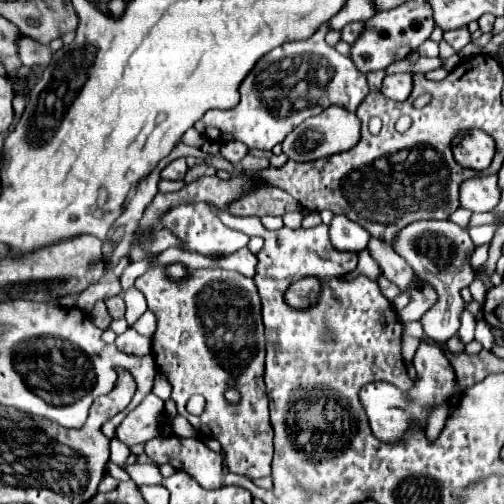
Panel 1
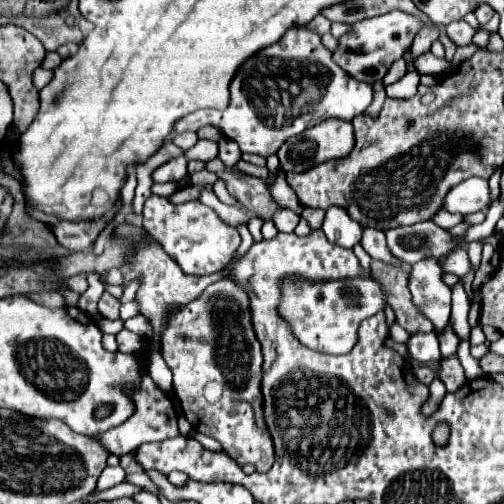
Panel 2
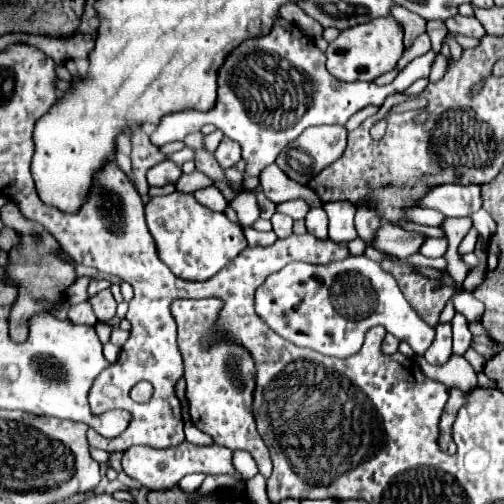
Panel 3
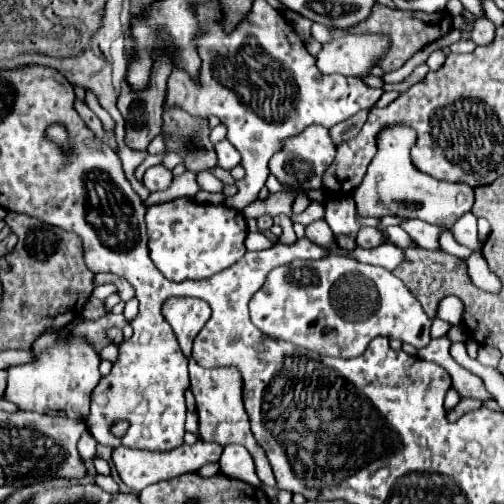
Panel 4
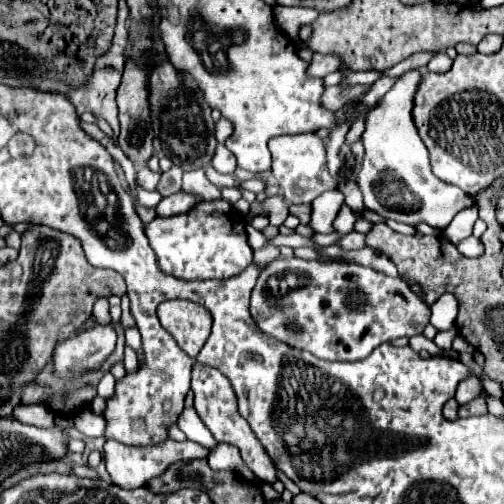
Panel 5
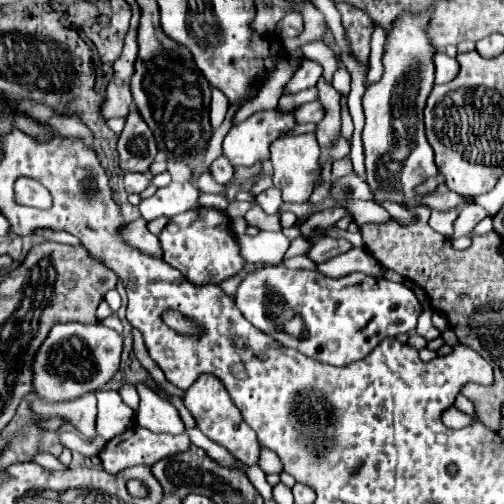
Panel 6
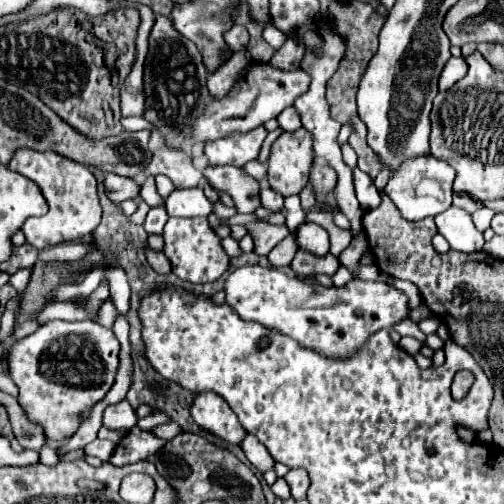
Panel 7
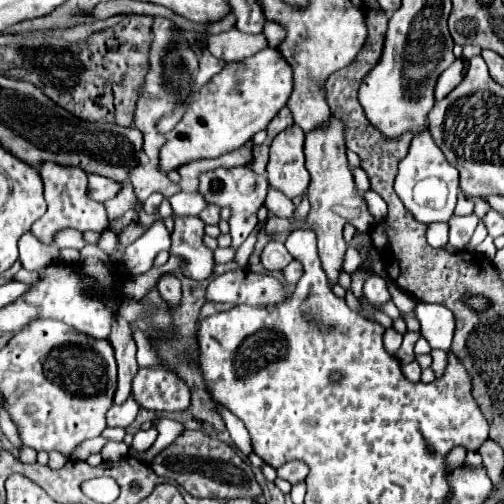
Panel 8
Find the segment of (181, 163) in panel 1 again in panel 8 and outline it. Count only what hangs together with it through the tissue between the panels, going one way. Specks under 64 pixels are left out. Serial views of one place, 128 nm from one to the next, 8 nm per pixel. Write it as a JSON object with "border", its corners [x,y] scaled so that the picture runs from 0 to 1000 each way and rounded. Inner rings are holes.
{"border":[[[175,345],[175,385],[190,401],[222,397],[238,381],[238,373],[242,373],[242,365],[226,361],[218,353],[206,353],[206,349],[194,349],[194,345]]]}

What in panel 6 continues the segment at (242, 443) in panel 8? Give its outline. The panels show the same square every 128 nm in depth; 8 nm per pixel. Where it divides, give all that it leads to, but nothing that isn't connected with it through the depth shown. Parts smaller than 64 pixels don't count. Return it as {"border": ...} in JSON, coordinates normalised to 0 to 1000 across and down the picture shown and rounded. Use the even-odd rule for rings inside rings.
{"border":[[[520,889],[512,925],[524,933],[524,940],[556,940],[556,937],[560,937],[556,909],[552,909],[552,905],[544,905],[544,901],[540,901],[532,889]]]}

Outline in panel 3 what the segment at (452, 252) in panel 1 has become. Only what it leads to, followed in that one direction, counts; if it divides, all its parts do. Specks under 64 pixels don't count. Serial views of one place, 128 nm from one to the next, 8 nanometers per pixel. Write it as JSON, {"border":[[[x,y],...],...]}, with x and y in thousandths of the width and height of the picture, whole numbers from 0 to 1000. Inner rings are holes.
{"border":[[[758,444],[754,460],[746,460],[742,492],[774,500],[790,512],[813,512],[817,504],[829,504],[841,476],[845,476],[845,468],[833,460],[802,456],[794,448],[778,448],[778,444]],[[897,702],[889,710],[889,718],[877,722],[877,726],[849,722],[841,706],[823,704],[823,714],[849,750],[885,762],[889,770],[913,770],[917,778],[929,778],[929,774],[944,770],[944,738],[925,718],[921,706]]]}

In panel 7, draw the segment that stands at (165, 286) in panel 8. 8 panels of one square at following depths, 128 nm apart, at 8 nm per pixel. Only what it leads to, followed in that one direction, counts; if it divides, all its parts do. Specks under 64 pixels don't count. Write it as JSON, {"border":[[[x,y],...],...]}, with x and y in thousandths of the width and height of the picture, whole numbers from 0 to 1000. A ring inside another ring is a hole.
{"border":[[[290,492],[290,516],[294,524],[313,540],[313,544],[333,544],[337,540],[337,524],[333,524],[333,512],[325,508],[325,500],[306,500],[302,492]]]}

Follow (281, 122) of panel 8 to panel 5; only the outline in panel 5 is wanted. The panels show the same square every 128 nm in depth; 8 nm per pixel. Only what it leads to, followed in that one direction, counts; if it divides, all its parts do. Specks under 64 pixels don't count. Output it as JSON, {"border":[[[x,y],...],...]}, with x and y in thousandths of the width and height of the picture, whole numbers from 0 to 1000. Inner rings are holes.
{"border":[[[671,167],[671,171],[651,171],[639,187],[639,206],[651,214],[651,218],[675,218],[690,198],[698,194],[710,194],[710,190],[722,190],[738,171],[734,167]]]}

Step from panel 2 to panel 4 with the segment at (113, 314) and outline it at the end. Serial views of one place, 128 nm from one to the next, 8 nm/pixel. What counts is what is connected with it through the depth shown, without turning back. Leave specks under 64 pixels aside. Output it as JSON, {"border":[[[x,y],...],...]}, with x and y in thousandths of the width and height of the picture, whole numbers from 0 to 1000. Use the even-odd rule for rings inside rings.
{"border":[[[187,587],[175,591],[175,603],[163,615],[163,631],[171,631],[171,635],[194,635],[194,631],[202,631],[210,623],[214,623],[214,615],[206,611],[206,595],[194,595]]]}

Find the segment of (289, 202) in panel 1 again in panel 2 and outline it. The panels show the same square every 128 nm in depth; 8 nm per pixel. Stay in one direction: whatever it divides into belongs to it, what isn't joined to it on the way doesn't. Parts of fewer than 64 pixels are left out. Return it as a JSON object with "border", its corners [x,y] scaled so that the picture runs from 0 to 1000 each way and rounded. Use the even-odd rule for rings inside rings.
{"border":[[[433,313],[409,321],[409,333],[429,341],[433,353],[448,357],[448,373],[452,373],[456,389],[464,389],[476,401],[476,409],[488,417],[492,429],[512,429],[520,437],[536,437],[556,417],[556,409],[544,401],[544,393],[536,385],[536,369],[528,357],[492,349],[464,329],[452,333]]]}

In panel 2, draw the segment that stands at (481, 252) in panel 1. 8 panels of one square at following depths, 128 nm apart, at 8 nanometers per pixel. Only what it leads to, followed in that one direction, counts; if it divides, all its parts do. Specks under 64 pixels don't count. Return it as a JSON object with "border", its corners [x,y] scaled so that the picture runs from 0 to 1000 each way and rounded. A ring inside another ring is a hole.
{"border":[[[909,492],[909,496],[893,500],[893,504],[873,520],[873,528],[877,528],[881,540],[905,544],[905,548],[921,560],[921,575],[925,575],[929,595],[935,599],[938,585],[937,556],[940,556],[944,536],[940,536],[937,524],[933,524],[933,512],[929,512],[929,504],[925,504],[925,492]]]}

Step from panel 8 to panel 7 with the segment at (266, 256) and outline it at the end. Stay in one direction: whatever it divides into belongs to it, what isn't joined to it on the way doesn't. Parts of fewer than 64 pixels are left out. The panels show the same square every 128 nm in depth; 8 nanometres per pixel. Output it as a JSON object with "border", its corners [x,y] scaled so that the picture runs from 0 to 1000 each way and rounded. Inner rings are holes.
{"border":[[[579,460],[556,484],[544,488],[544,496],[532,504],[532,516],[540,528],[560,532],[560,528],[571,528],[579,520],[583,504],[587,504],[587,476],[583,476],[583,460]]]}

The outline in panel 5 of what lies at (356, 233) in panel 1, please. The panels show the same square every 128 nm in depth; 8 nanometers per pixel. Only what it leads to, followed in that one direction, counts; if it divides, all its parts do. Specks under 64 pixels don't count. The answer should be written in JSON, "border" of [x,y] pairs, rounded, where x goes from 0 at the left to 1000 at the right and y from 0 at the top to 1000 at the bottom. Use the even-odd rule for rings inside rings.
{"border":[[[679,405],[675,421],[671,421],[667,437],[663,437],[663,456],[667,456],[675,468],[694,464],[694,460],[702,456],[702,440],[706,440],[706,433],[702,433],[694,409],[690,409],[690,405]]]}

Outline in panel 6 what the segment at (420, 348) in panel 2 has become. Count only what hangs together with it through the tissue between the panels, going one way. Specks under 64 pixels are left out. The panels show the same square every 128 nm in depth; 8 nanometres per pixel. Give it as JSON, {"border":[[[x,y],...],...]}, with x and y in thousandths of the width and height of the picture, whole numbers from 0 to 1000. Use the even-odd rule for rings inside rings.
{"border":[[[563,524],[496,540],[464,595],[512,655],[571,690],[659,726],[687,726],[730,706],[762,671],[821,659],[837,619],[825,583],[806,563],[718,540],[651,552],[627,536],[575,536]]]}

